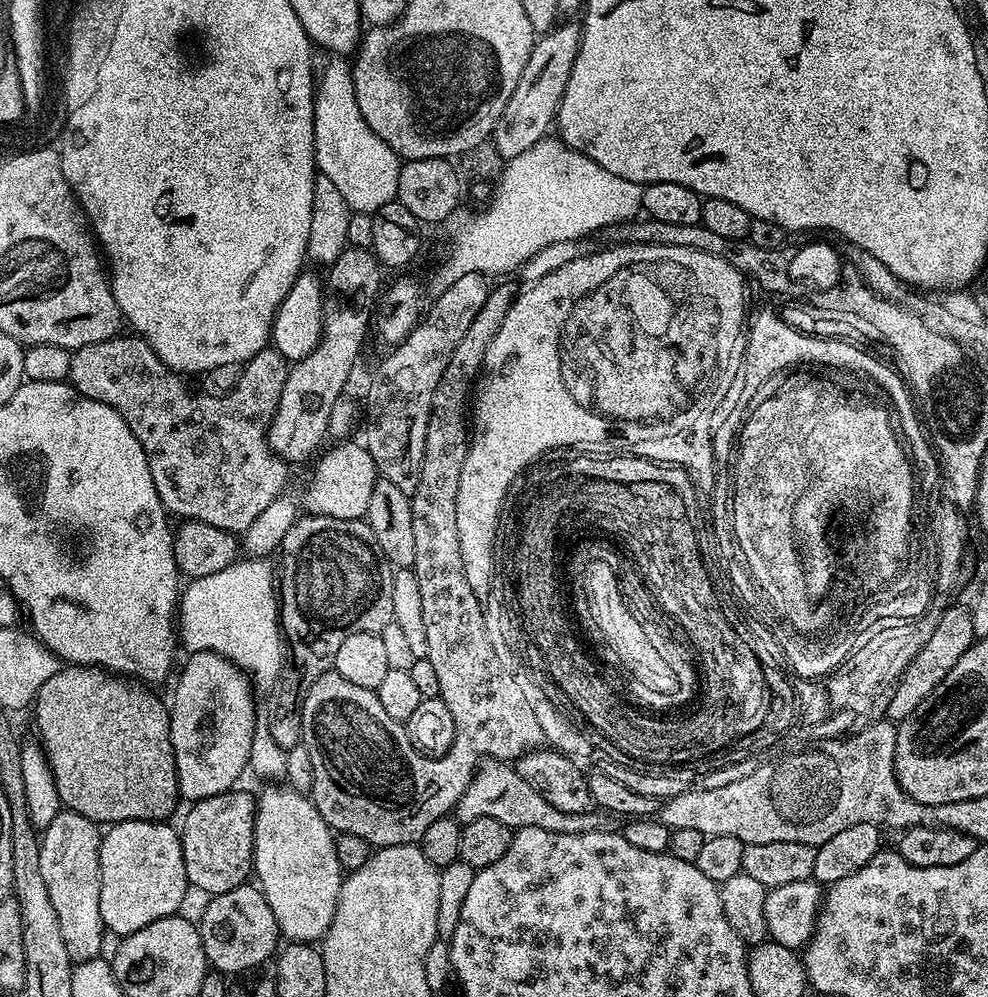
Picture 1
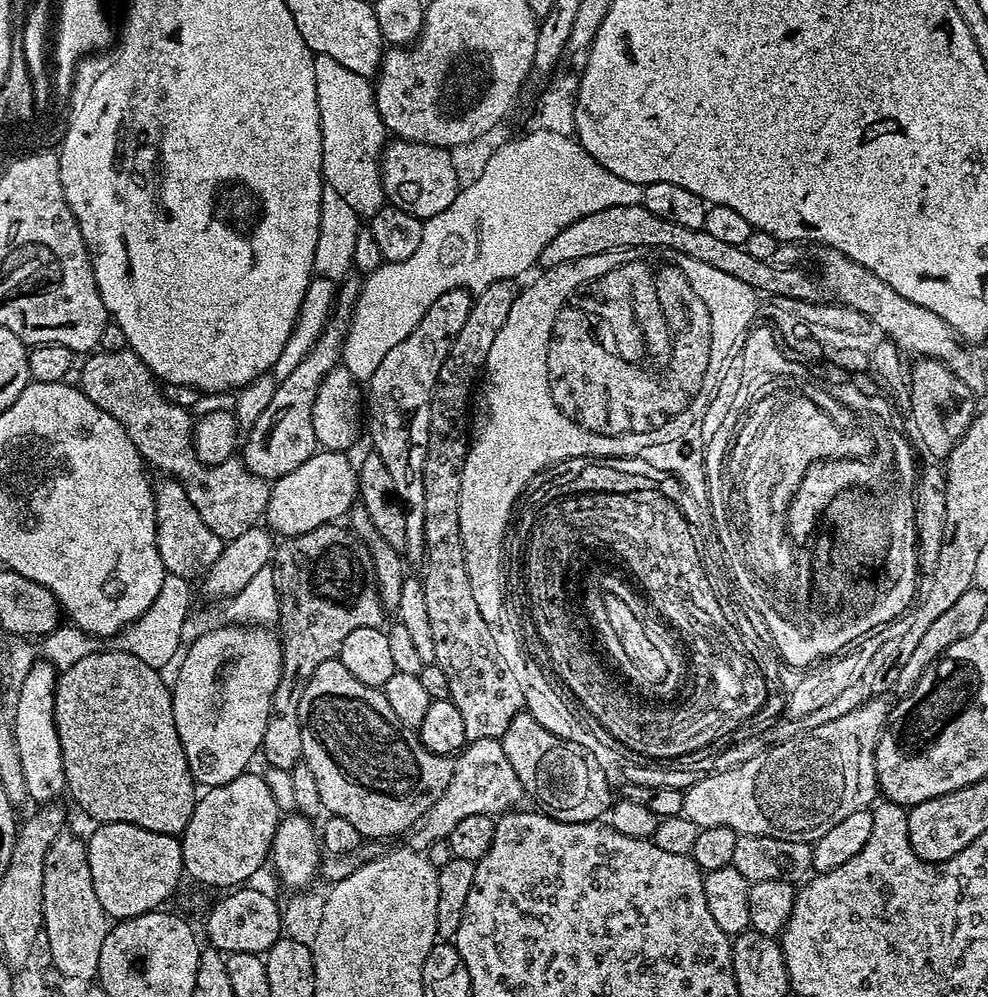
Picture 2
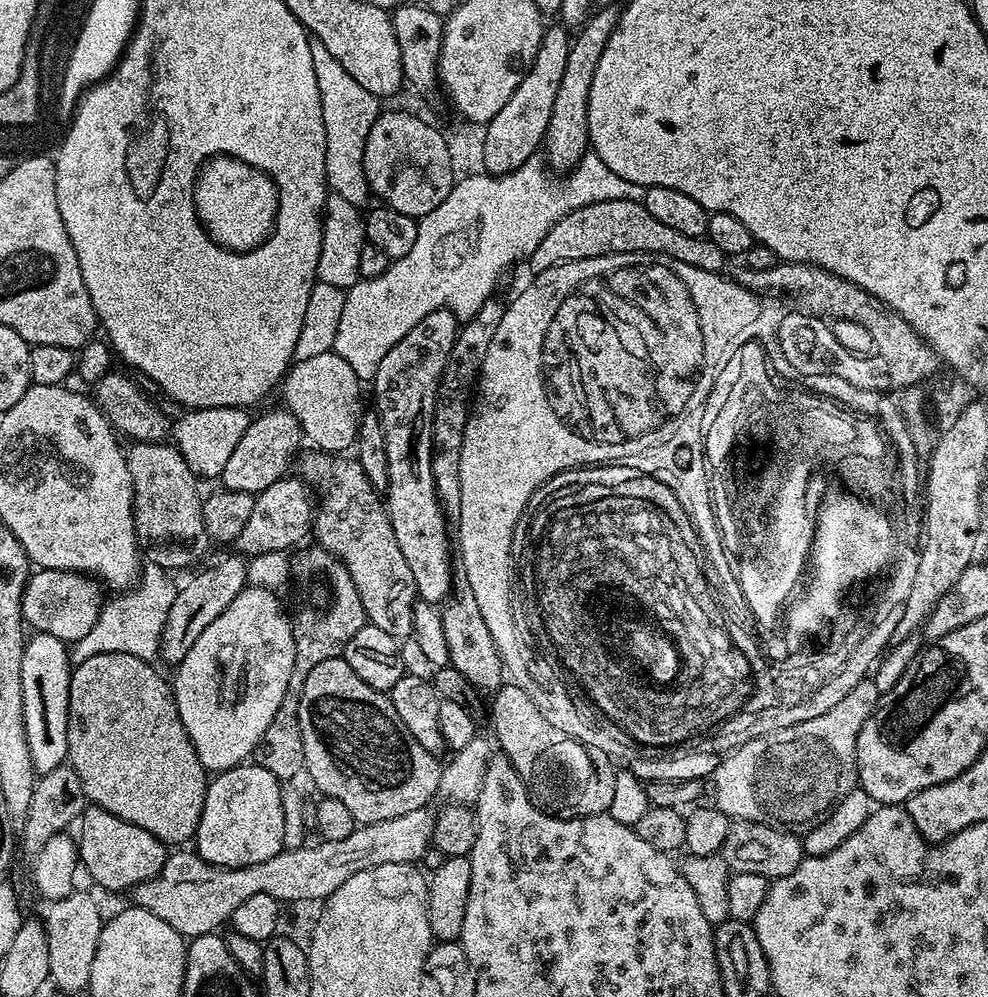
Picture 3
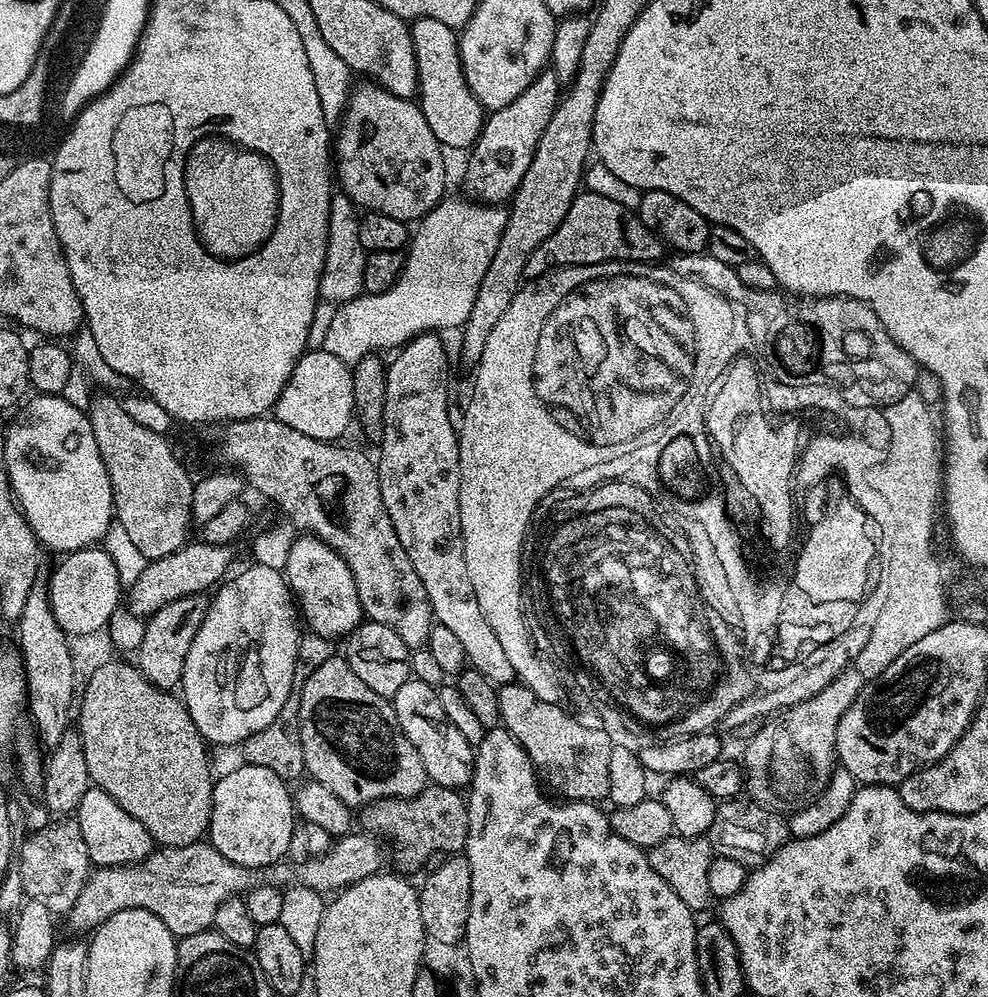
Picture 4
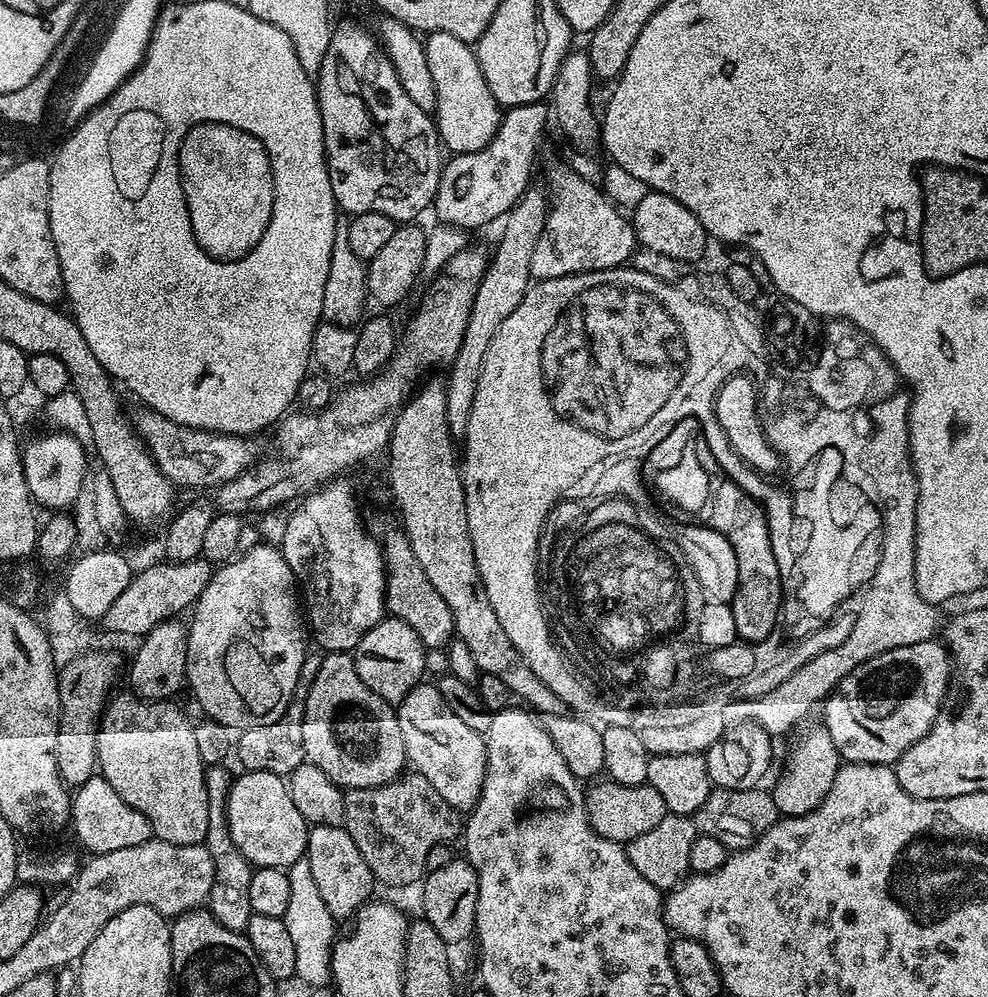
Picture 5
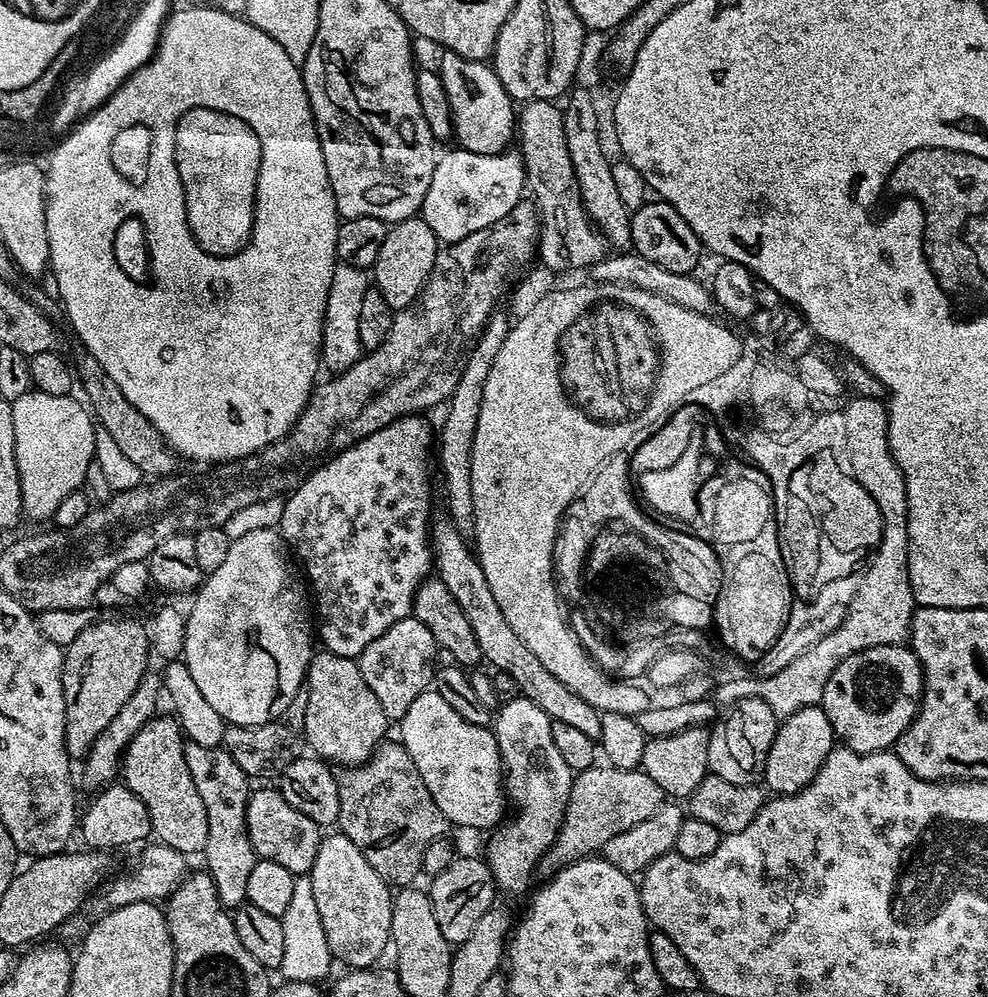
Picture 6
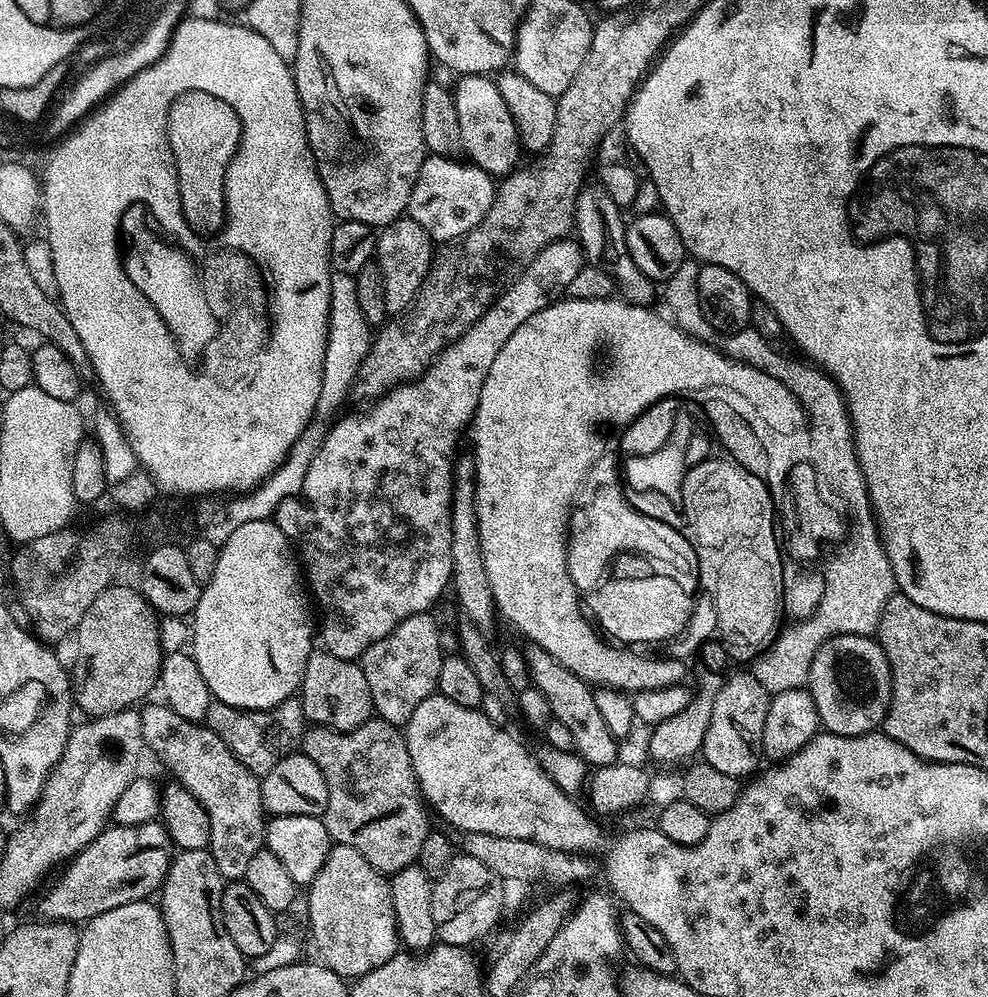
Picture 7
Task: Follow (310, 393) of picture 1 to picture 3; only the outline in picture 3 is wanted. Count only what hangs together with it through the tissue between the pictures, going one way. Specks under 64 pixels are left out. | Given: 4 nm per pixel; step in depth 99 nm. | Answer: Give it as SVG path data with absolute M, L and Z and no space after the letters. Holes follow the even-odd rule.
M278 406L273 412L264 412L258 418L256 416L239 439L238 446L231 451L225 469L218 477L219 483L224 483L221 485L230 492L253 494L266 490L266 486L274 486L274 482L289 475L288 466L291 462L293 465L301 451L300 440L302 442L298 420L283 407Z

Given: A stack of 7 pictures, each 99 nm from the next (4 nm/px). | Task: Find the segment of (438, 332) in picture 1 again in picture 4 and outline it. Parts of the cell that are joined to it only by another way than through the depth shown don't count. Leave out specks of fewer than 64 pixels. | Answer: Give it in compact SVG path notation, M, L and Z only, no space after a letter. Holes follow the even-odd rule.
M424 332L420 336L415 336L414 339L408 341L395 353L396 356L387 365L388 373L386 374L386 406L384 407L384 436L378 441L378 448L380 448L380 460L378 456L378 463L376 464L376 473L378 474L378 486L382 490L382 506L386 506L386 510L390 514L390 522L394 522L394 530L398 534L398 542L402 542L402 550L406 550L406 554L410 558L410 563L414 565L414 570L418 570L418 578L422 578L422 586L426 586L426 598L430 598L430 606L432 607L432 614L436 624L446 626L446 630L451 630L459 640L462 642L462 650L466 650L468 655L468 664L471 667L478 669L482 674L486 674L486 678L490 678L490 682L497 686L507 686L516 680L516 671L510 666L509 659L506 658L505 651L502 650L502 645L498 643L498 637L494 634L494 630L490 630L490 622L486 622L486 618L482 614L482 610L478 606L478 598L474 594L474 585L470 582L470 570L466 570L466 554L464 553L464 543L462 542L462 526L460 525L460 438L457 429L454 427L454 420L452 424L452 416L448 413L448 352L444 349L444 344L439 340L439 335L436 332Z

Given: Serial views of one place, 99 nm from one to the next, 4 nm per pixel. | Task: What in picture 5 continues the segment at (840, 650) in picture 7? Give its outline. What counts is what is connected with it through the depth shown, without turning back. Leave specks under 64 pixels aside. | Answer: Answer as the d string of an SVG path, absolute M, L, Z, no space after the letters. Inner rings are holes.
M936 638L886 650L870 658L870 662L854 666L822 704L822 726L830 738L834 738L841 761L895 765L896 760L918 743L938 718L945 707L953 676L954 664L947 647Z

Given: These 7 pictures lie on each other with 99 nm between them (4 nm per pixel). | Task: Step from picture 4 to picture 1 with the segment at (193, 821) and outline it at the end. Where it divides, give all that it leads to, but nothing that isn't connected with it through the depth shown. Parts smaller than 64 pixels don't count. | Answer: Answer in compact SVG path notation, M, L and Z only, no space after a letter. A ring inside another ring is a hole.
M68 664L57 670L52 678L42 683L36 692L36 732L44 750L49 770L54 776L60 801L69 812L90 818L98 826L111 826L131 820L169 819L181 799L174 746L170 738L170 708L155 696L151 687L91 668L88 664Z

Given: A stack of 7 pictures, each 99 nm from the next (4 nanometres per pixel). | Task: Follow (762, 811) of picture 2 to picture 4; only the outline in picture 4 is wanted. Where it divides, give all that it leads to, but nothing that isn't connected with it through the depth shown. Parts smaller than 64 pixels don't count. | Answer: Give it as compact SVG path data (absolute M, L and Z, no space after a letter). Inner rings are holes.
M849 666L814 697L765 719L756 733L747 737L742 767L747 795L755 803L771 812L791 814L828 787L838 764L836 727L865 683L866 677Z

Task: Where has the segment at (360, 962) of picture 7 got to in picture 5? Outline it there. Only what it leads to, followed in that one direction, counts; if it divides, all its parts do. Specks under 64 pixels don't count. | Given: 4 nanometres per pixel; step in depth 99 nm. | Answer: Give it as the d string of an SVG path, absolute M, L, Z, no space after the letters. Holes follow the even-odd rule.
M313 825L309 829L305 855L311 862L312 875L329 912L340 922L351 919L369 901L374 877L349 832L342 826Z

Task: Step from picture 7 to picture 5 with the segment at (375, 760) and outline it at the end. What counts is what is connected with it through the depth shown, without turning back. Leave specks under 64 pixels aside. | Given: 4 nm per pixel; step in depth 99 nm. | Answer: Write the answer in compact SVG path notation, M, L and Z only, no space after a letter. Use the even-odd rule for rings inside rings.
M415 770L405 771L396 779L382 786L373 788L349 788L344 792L344 822L342 827L349 832L354 845L358 846L366 866L372 871L373 877L380 880L388 888L404 888L407 884L419 885L426 875L426 854L434 850L434 846L452 842L461 835L462 816L457 809L450 807Z

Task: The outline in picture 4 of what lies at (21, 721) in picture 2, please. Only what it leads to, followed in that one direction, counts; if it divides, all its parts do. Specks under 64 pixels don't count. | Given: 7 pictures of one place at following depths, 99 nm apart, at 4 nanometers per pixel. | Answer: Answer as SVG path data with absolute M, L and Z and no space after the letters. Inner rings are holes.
M37 580L30 588L24 602L23 614L16 621L16 627L20 642L18 650L24 660L24 672L27 674L30 718L39 741L43 745L45 743L45 747L53 748L69 729L68 712L71 704L72 707L74 704L78 677L70 656L69 637L54 618L45 581Z

